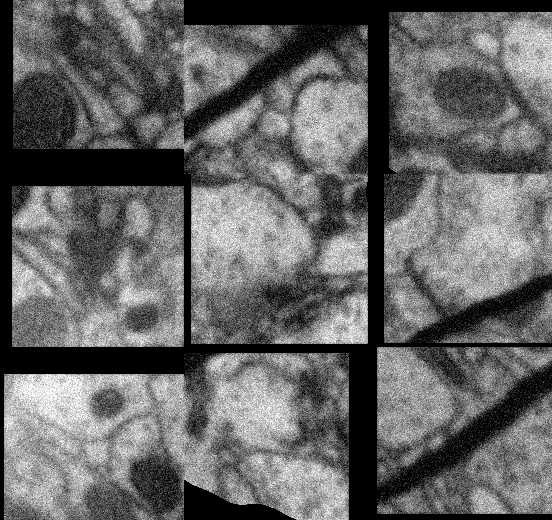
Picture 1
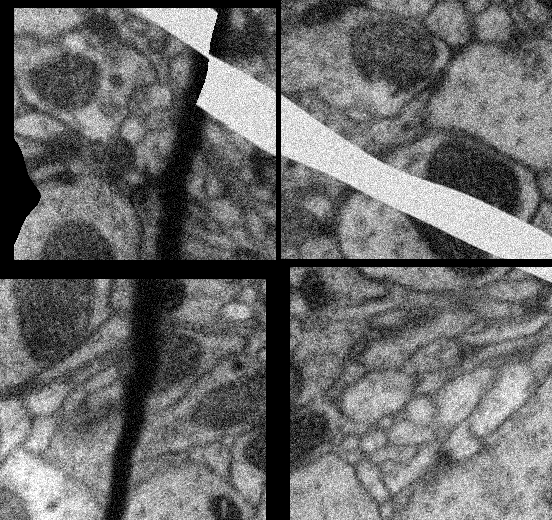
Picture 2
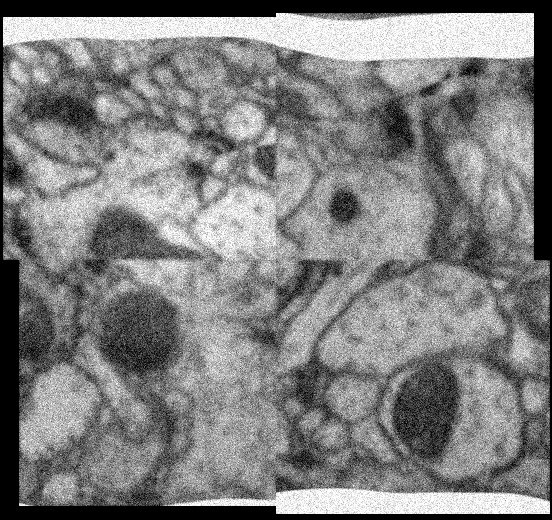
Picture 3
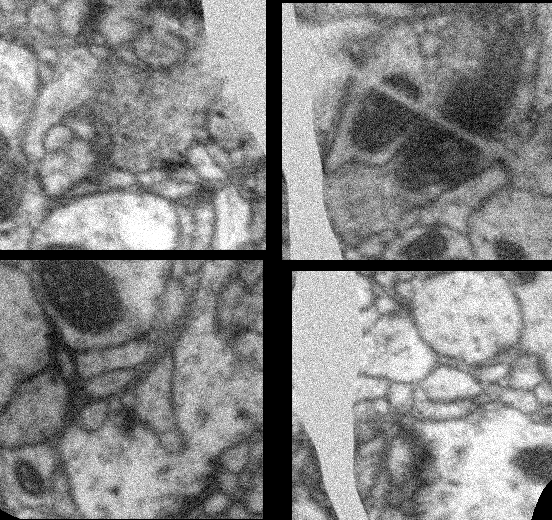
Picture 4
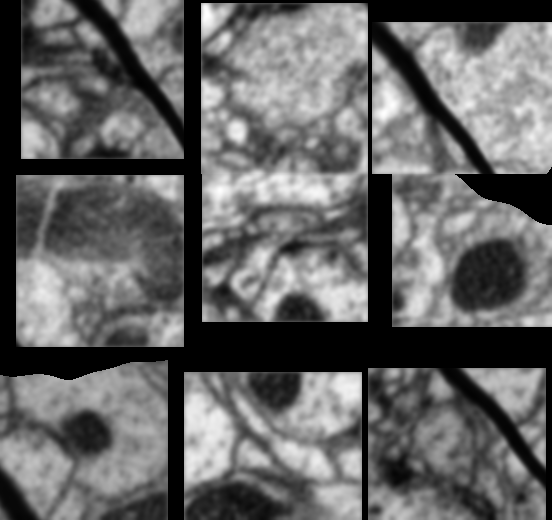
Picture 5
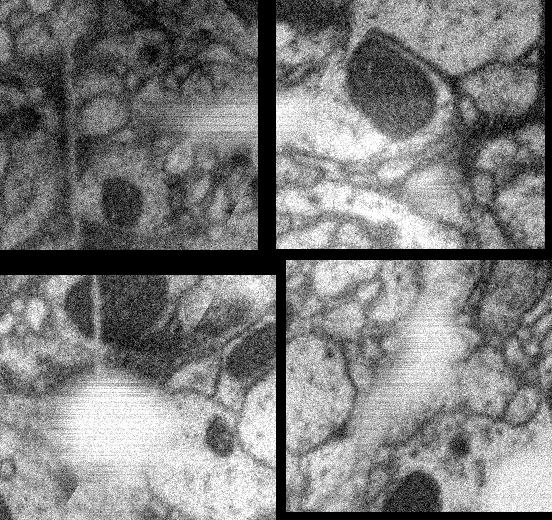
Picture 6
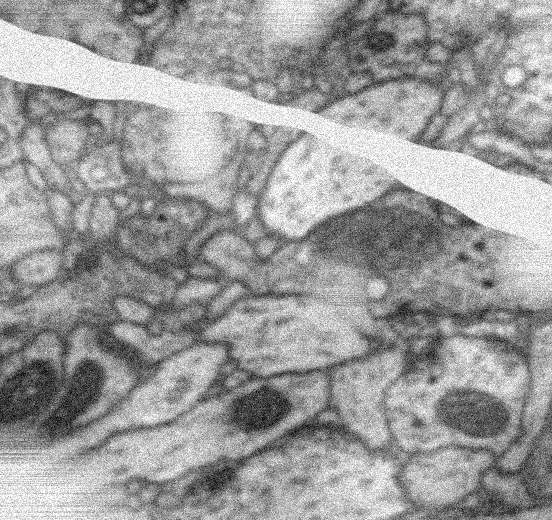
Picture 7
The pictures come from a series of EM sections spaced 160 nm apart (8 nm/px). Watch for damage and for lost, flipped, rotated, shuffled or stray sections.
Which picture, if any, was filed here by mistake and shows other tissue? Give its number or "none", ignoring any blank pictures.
7

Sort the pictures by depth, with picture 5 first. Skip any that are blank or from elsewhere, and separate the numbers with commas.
5, 4, 6, 2, 1, 3

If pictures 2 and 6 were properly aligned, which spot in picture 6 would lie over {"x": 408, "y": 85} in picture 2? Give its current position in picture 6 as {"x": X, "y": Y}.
{"x": 303, "y": 26}

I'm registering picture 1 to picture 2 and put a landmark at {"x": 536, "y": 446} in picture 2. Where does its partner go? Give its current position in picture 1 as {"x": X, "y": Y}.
{"x": 523, "y": 467}

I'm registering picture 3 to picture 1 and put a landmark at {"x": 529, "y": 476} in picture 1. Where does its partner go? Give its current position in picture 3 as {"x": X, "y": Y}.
{"x": 97, "y": 163}

